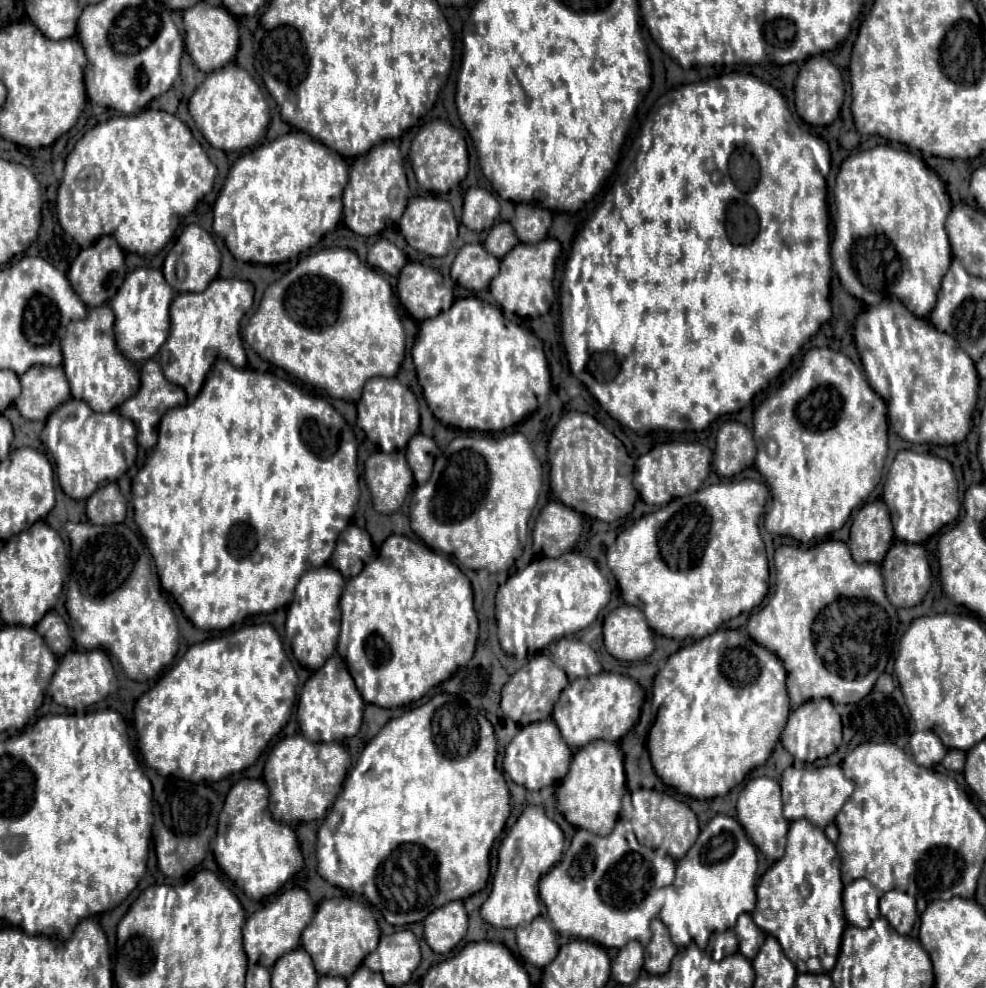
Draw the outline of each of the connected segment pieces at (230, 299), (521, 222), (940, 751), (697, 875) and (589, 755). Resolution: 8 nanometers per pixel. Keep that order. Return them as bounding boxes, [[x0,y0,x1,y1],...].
[[159,279,253,401],[511,203,551,243],[909,731,947,767],[659,815,757,950],[557,741,625,835]]

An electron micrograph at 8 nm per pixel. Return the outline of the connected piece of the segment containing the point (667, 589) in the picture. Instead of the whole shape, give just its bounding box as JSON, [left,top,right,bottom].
[607,479,769,639]

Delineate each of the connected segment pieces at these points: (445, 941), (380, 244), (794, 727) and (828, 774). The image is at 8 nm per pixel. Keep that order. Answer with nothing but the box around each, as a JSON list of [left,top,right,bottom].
[[425,901,467,953],[367,239,407,275],[781,699,841,763],[781,764,853,829]]

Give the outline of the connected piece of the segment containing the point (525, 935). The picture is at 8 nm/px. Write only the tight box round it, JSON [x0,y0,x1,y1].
[515,917,559,967]

